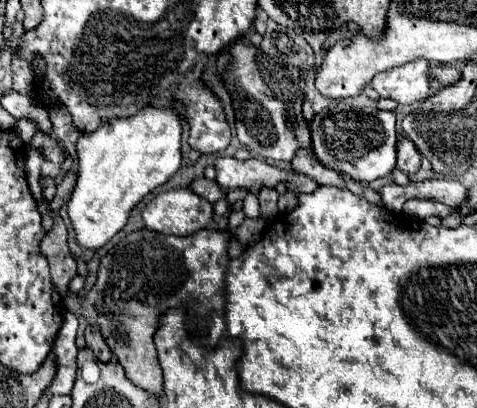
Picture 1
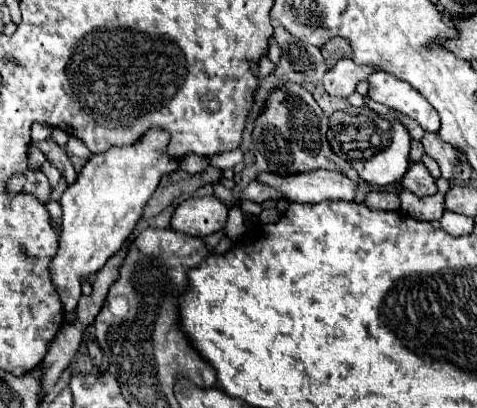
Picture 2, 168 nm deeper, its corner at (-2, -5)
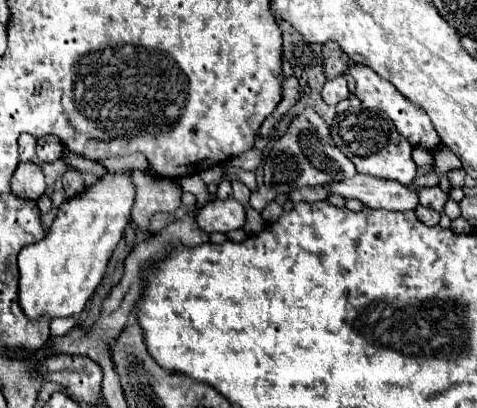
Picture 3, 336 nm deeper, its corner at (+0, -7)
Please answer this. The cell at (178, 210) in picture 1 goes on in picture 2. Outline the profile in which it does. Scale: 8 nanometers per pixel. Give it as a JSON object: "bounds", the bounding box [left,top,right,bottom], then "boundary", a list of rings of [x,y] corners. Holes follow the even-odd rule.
{"bounds":[170,197,228,237],"boundary":[[[198,197],[188,199],[182,205],[178,205],[170,227],[174,231],[182,231],[192,237],[206,237],[210,233],[222,231],[228,219],[228,207],[212,197]]]}

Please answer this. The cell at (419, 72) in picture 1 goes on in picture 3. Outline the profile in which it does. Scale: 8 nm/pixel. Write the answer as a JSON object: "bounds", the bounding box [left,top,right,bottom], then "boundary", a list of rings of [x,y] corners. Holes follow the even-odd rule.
{"bounds":[350,65,440,151],"boundary":[[[354,65],[350,69],[350,73],[356,79],[356,97],[362,101],[362,105],[368,107],[368,109],[380,109],[380,111],[384,111],[392,119],[392,123],[396,125],[398,133],[404,135],[410,141],[412,147],[434,151],[440,145],[438,133],[432,127],[430,117],[426,117],[426,111],[420,109],[420,107],[416,107],[414,103],[410,103],[398,89],[394,89],[392,83],[388,83],[386,79],[382,79],[380,75],[376,75],[370,67],[362,67],[362,65]]]}

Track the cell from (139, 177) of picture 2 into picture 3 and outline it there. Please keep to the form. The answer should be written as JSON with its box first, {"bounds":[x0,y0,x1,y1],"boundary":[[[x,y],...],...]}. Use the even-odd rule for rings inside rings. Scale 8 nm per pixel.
{"bounds":[18,169,136,317],"boundary":[[[122,169],[122,171],[108,171],[106,175],[98,177],[98,181],[90,187],[86,187],[82,193],[66,199],[60,209],[58,215],[52,223],[52,227],[48,229],[48,235],[36,243],[36,245],[28,245],[20,251],[18,255],[18,267],[20,267],[20,291],[18,291],[18,299],[20,299],[20,307],[24,309],[24,313],[28,317],[40,317],[40,315],[48,315],[48,317],[76,317],[82,313],[86,301],[92,297],[92,293],[96,291],[96,287],[100,285],[106,265],[118,245],[118,241],[122,239],[124,227],[130,221],[130,211],[132,211],[132,203],[134,203],[134,195],[136,195],[136,187],[132,183],[132,169]]]}

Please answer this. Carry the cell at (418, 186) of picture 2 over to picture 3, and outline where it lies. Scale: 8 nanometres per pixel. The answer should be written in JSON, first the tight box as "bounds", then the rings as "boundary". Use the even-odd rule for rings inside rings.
{"bounds":[416,187,448,211],"boundary":[[[420,187],[416,189],[420,205],[432,207],[436,211],[442,211],[442,205],[448,201],[448,195],[440,187]]]}

